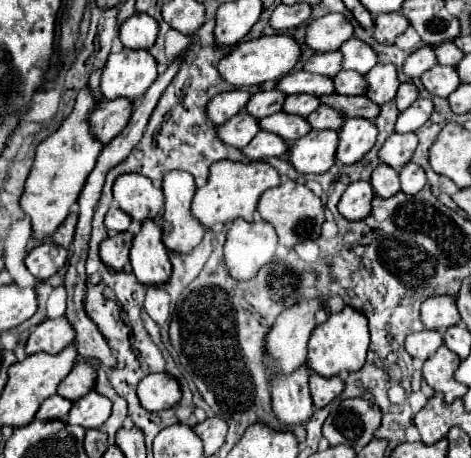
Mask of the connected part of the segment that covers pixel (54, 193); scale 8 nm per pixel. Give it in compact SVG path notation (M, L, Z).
M82 88L72 114L36 150L36 158L22 194L22 210L32 218L32 230L36 238L52 234L60 226L60 222L64 222L70 206L78 200L80 190L84 188L84 182L96 164L102 144L90 132L88 120L94 108L96 98L90 94L90 88Z

